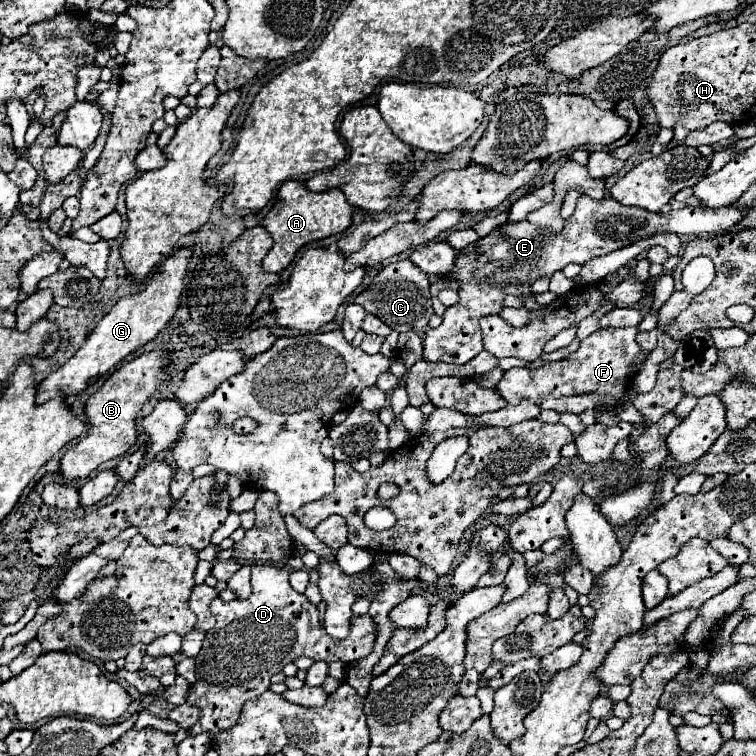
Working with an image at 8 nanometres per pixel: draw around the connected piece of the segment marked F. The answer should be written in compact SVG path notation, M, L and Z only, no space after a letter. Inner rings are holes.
M606 327L598 329L590 337L586 337L580 343L580 349L572 353L568 359L544 363L538 369L510 369L504 373L500 383L496 385L496 391L510 403L520 403L522 399L530 399L540 403L548 397L566 397L566 395L584 395L584 393L600 393L610 397L620 397L630 387L630 367L634 363L642 365L646 361L646 355L642 355L642 349L636 343L636 327Z

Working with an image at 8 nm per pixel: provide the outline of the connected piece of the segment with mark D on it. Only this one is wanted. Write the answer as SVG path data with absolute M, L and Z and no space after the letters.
M256 563L252 565L252 595L244 601L234 599L230 603L222 601L220 597L216 597L210 603L210 611L216 617L216 627L210 629L206 633L202 651L196 657L196 683L190 685L186 703L198 707L202 711L202 719L198 719L198 723L190 729L190 735L198 735L198 733L210 733L212 737L216 737L220 731L234 727L234 723L240 717L240 709L244 705L244 701L254 699L258 695L262 695L264 691L270 689L270 677L278 671L282 671L282 667L286 663L292 663L294 659L302 657L302 653L306 657L312 657L314 661L344 661L344 663L354 663L362 657L366 657L372 647L374 647L374 635L376 629L374 621L370 619L370 615L352 615L352 625L350 625L350 635L346 639L334 639L330 635L326 635L324 627L320 625L320 613L316 609L316 605L312 605L306 595L296 593L290 583L290 569L286 567L276 567L276 565L262 565Z

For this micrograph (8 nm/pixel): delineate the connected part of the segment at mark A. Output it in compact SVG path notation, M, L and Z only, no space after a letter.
M286 181L278 189L276 203L272 205L270 213L264 217L262 227L272 235L274 247L264 257L262 269L280 273L286 269L296 253L314 241L320 241L330 235L338 235L346 231L352 225L352 205L346 201L344 193L340 189L328 189L324 193L312 193L298 181Z

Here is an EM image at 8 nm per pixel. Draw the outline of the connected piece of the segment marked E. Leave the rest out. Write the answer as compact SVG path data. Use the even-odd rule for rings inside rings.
M580 195L574 213L566 219L564 229L554 235L554 231L538 231L528 221L502 225L478 239L472 247L476 249L476 257L468 257L468 249L462 249L452 267L452 277L460 283L458 295L460 301L446 309L442 325L436 329L428 329L424 333L424 361L442 361L442 363L458 363L464 365L474 359L482 347L482 335L478 321L486 315L498 315L504 307L504 285L506 283L534 283L540 277L552 277L556 271L562 271L570 263L584 265L588 259L612 253L630 243L636 243L642 237L654 233L676 233L676 235L714 235L726 233L734 225L738 225L744 217L744 209L732 205L714 207L714 209L672 209L668 213L650 213L640 207L624 207L608 199L590 199L588 195Z

